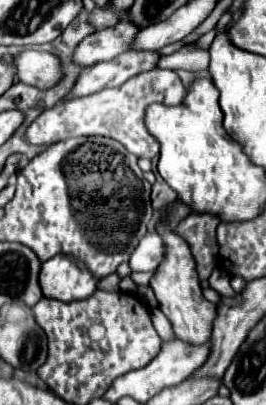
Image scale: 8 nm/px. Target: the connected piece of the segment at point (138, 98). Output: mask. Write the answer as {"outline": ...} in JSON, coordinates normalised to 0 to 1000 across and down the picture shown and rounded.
{"outline":[[[632,170],[541,175],[541,180],[481,195],[451,215],[391,220],[376,230],[211,254],[203,264],[173,269],[113,304],[90,338],[113,358],[173,363],[173,358],[241,348],[256,338],[383,333],[383,338],[421,338],[421,343],[451,348],[511,388],[579,393],[594,383],[602,358],[541,314],[541,269],[579,249],[602,249],[632,262],[669,259],[692,247],[692,235],[699,235],[699,215],[684,210],[677,190],[654,175],[632,175]]]}

